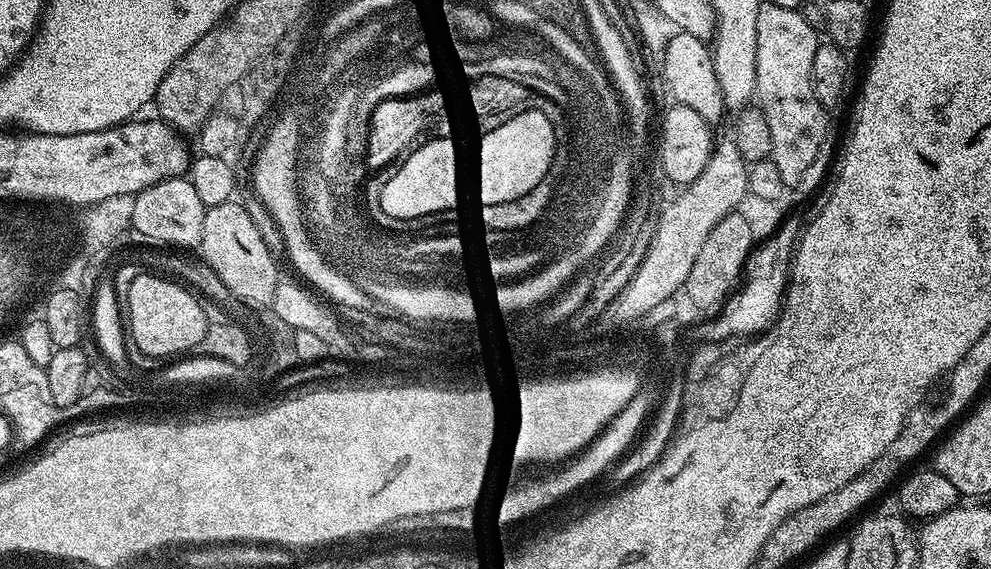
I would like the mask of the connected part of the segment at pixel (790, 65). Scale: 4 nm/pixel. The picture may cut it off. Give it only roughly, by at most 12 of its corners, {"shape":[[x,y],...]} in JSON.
{"shape":[[761,3],[756,96],[785,186],[829,139],[803,11]]}

